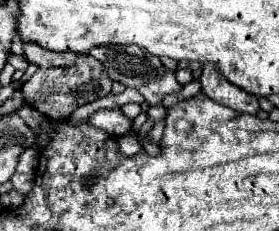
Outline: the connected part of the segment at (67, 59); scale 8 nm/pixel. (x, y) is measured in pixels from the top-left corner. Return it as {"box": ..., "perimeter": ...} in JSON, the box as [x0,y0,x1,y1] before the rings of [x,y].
{"box":[25,44,81,68],"perimeter":[[[25,44],[25,58],[27,62],[35,62],[41,68],[51,68],[51,66],[73,66],[81,54],[75,52],[55,52],[49,48],[43,48],[39,44]]]}

